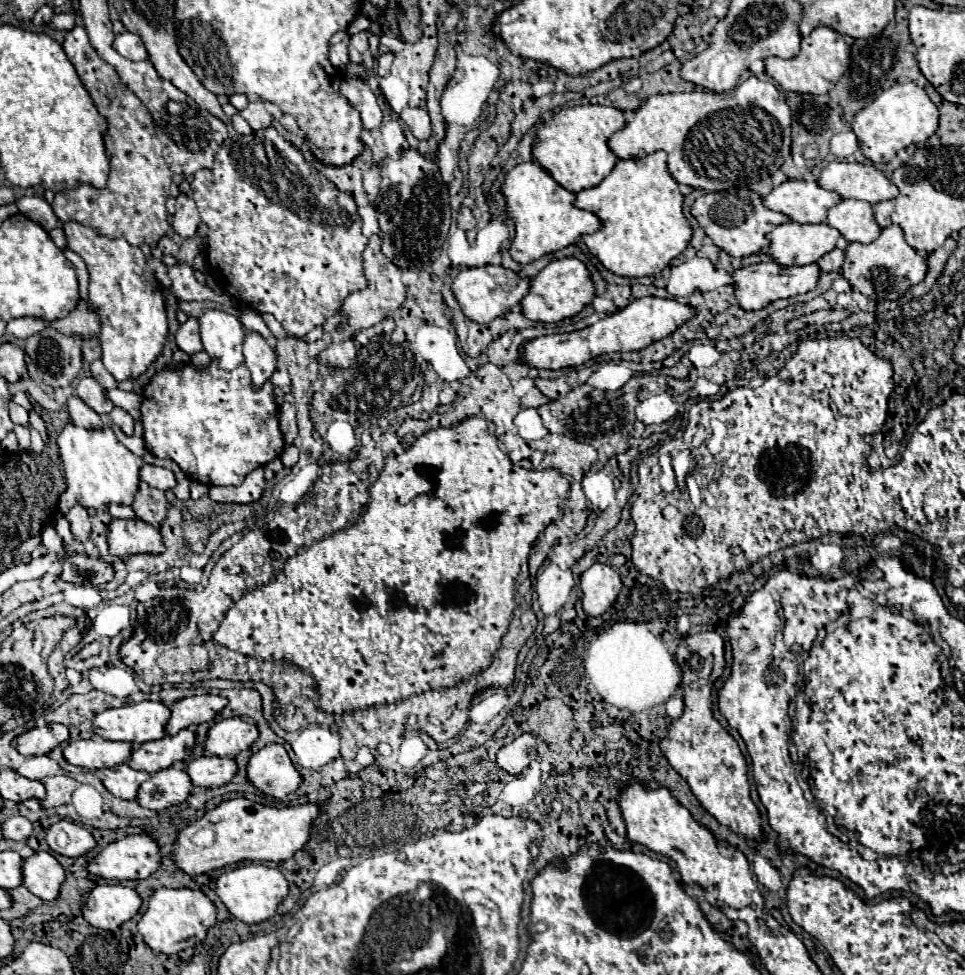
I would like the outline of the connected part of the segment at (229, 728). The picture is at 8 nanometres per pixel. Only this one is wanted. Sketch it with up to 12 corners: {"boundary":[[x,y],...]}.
{"boundary":[[222,719],[206,739],[216,757],[236,757],[258,739],[256,723]]}

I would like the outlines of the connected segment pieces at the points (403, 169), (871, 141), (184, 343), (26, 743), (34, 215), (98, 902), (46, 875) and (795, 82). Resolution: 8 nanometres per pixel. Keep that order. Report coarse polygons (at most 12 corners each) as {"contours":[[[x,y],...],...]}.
{"contours":[[[416,149],[382,163],[382,251],[398,269],[438,259],[448,187]],[[912,81],[856,113],[852,131],[872,163],[924,143],[938,107]],[[196,317],[180,325],[176,343],[194,355],[202,349]],[[60,723],[34,727],[16,741],[20,755],[48,755],[70,739]],[[22,197],[18,211],[52,231],[56,213],[42,197]],[[98,885],[82,915],[114,931],[132,919],[142,899],[124,885]],[[48,851],[24,859],[24,885],[54,901],[64,869]],[[816,27],[792,59],[768,57],[784,91],[822,95],[850,65],[838,31]]]}

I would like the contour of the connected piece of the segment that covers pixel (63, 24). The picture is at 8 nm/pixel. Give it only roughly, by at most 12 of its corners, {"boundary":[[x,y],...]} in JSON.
{"boundary":[[70,13],[54,15],[48,25],[52,29],[70,31],[76,17]]}

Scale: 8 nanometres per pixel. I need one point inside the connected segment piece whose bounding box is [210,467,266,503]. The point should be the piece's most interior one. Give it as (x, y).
(251, 490)

